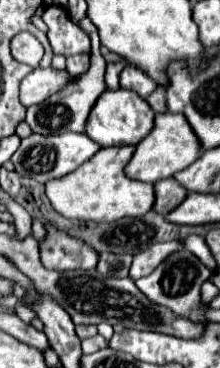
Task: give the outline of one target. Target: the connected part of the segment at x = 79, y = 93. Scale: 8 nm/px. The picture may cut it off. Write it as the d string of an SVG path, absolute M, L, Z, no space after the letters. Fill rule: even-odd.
M84 18L82 22L78 22L82 28L86 28L92 36L91 41L91 55L90 55L90 68L89 70L80 75L76 82L68 84L66 88L62 88L58 94L52 94L50 98L46 98L40 106L42 108L28 108L28 114L26 114L26 122L28 126L32 128L32 132L38 132L38 134L56 134L56 132L84 132L84 124L86 124L86 118L88 118L88 112L90 108L94 106L94 102L98 100L98 96L104 92L104 68L106 68L106 60L102 56L101 43L98 32L96 32L96 26ZM48 106L58 106L58 108L66 108L66 110L46 110Z

